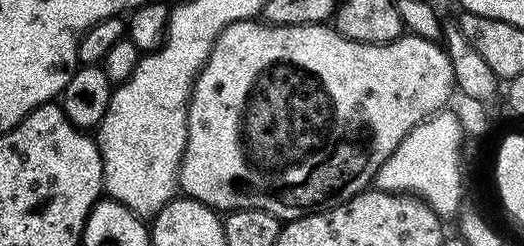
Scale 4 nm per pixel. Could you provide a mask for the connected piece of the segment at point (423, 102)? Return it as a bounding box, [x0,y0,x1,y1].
[179,20,455,220]

